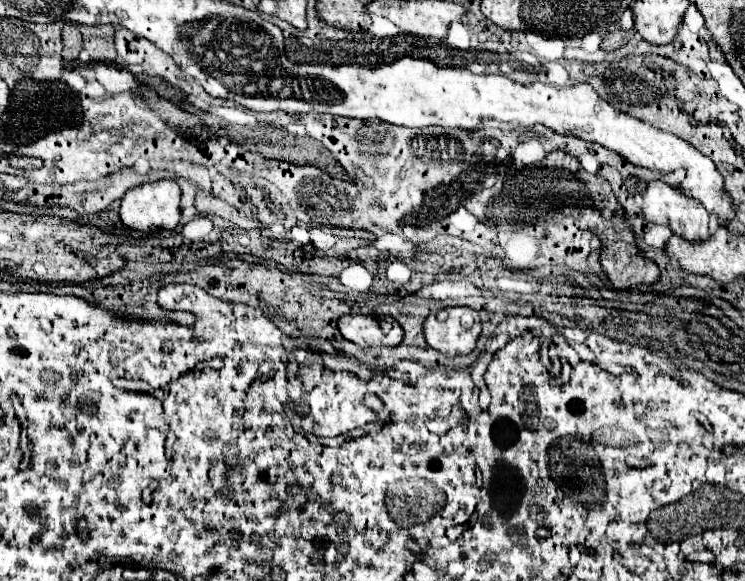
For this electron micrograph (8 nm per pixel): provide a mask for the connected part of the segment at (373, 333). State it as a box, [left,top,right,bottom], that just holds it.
[338,316,404,348]

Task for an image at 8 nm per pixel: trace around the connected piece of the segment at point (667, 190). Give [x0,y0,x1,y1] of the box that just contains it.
[642,180,708,242]

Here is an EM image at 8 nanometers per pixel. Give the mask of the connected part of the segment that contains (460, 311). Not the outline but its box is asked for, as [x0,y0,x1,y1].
[424,308,480,354]

